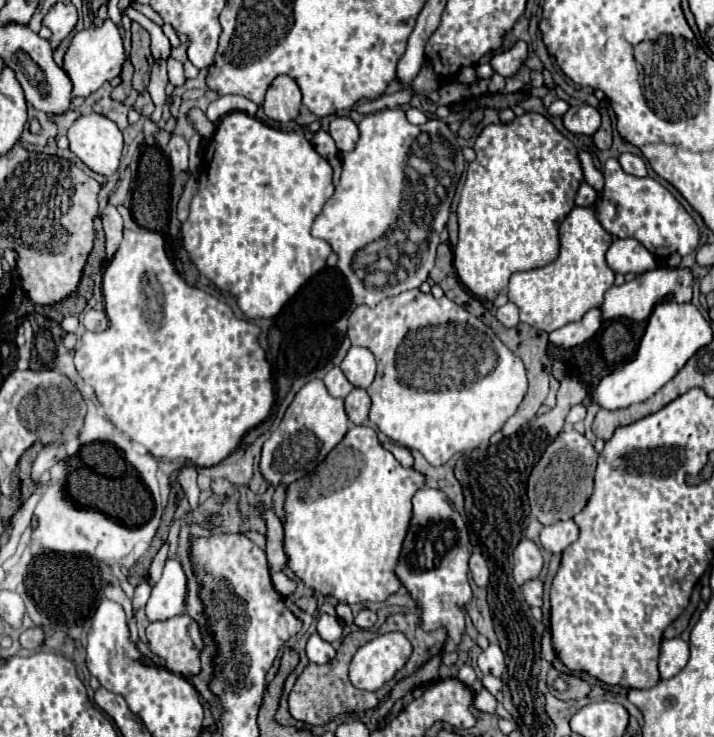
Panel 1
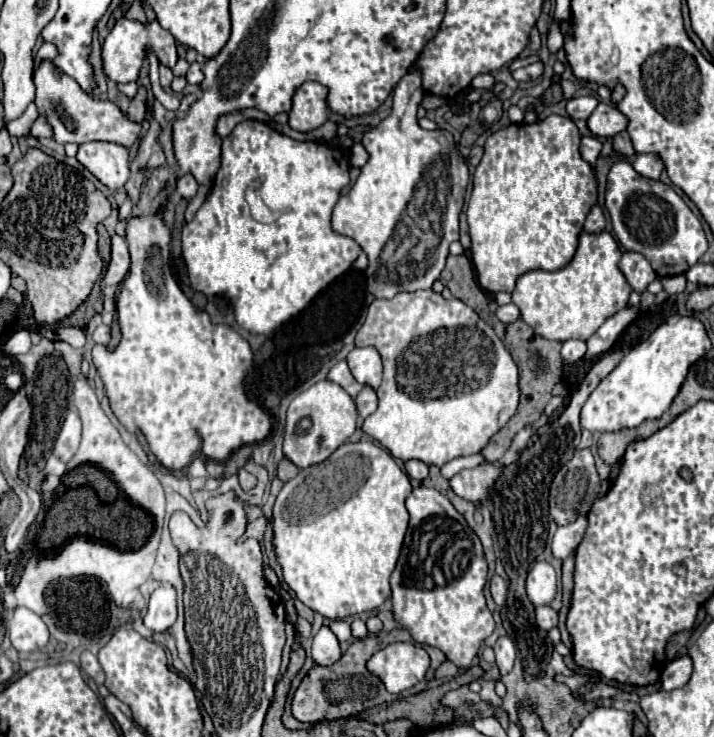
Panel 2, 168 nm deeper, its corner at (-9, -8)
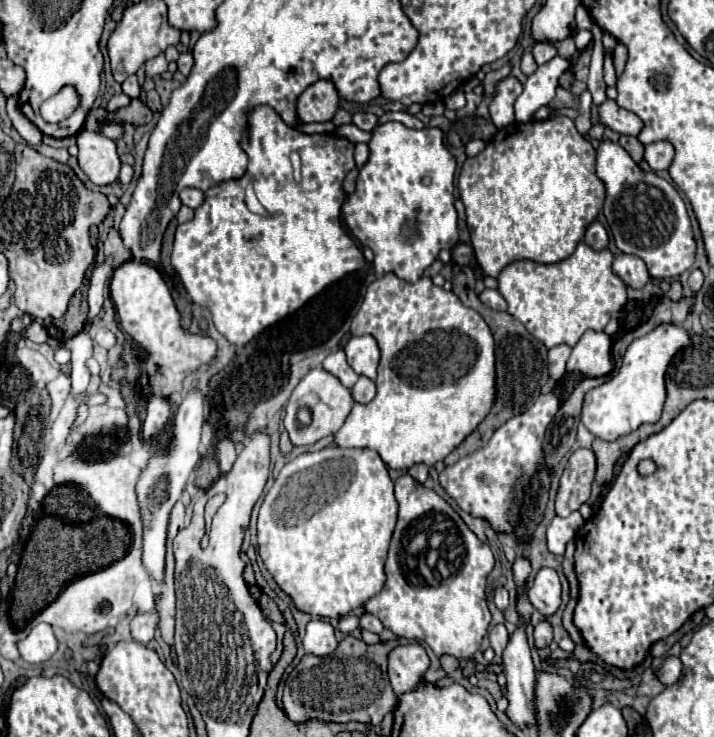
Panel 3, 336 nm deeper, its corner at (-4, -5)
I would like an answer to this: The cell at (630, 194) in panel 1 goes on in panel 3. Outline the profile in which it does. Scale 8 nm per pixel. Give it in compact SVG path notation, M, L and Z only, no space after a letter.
M603 140L597 150L597 178L603 180L607 190L603 214L621 252L639 256L657 280L673 280L691 268L697 244L687 206L675 186L655 172L641 170L619 144L609 140Z

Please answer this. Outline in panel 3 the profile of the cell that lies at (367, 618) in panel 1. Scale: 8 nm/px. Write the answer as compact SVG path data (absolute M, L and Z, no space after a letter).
M363 614L361 616L361 628L365 628L365 630L369 630L369 632L375 632L375 634L379 634L381 630L383 630L383 624L381 624L381 620L377 618L377 616L373 616L373 614Z

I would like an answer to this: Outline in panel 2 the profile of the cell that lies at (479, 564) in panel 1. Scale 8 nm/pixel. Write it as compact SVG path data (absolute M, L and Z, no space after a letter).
M492 577L492 581L490 581L490 591L492 591L492 597L494 597L494 601L498 603L498 605L504 605L506 603L506 593L508 593L508 585L506 585L506 581L502 579L502 577Z

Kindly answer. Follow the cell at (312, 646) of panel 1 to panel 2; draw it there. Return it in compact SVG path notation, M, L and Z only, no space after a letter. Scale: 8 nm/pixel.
M326 625L314 635L312 659L314 659L318 665L332 665L334 661L340 659L338 639L336 639L336 635L330 631L330 627L326 627Z

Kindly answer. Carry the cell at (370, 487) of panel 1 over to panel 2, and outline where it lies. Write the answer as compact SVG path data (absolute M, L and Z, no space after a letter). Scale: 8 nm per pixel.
M358 441L358 443L344 443L340 445L326 461L318 463L318 465L310 465L306 469L300 469L300 473L290 479L288 483L284 483L284 487L280 489L274 509L272 509L272 545L274 545L274 553L276 553L276 561L282 567L282 577L288 583L288 587L296 593L296 597L310 607L312 611L320 613L326 619L344 619L350 615L358 615L358 613L368 613L372 609L378 609L386 599L390 599L390 573L394 571L398 553L402 549L402 537L406 535L406 525L408 525L408 513L406 513L406 497L410 495L412 485L408 475L396 465L396 461L392 459L392 455L382 449L378 443L374 441Z

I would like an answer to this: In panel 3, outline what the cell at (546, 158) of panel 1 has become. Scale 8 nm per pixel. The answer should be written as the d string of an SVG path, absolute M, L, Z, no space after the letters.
M559 114L555 118L547 118L547 120L541 120L541 122L527 122L527 124L521 124L521 122L513 122L505 128L501 128L485 146L485 150L481 154L477 154L475 158L467 158L465 164L463 164L463 170L461 170L461 176L459 176L459 194L461 194L461 202L465 204L465 214L467 214L467 226L469 226L469 232L471 232L471 244L473 244L473 250L475 250L475 258L481 266L481 270L487 274L487 276L493 276L497 278L501 274L501 270L505 266L509 266L511 262L515 260L523 260L523 258L533 258L533 262L539 262L539 264L553 264L553 262L561 262L565 260L567 256L573 254L575 246L583 240L583 234L585 234L585 226L589 226L599 210L603 208L603 200L605 200L605 186L603 182L595 176L595 150L591 146L591 142L587 138L583 138L577 130L575 130L575 124L571 118Z

